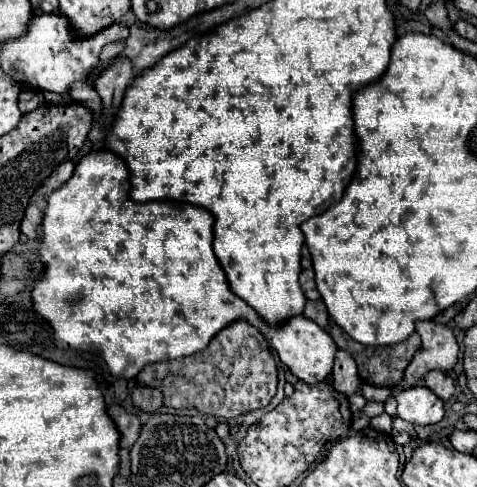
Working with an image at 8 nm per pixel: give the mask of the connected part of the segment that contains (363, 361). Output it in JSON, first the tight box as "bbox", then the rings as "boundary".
{"bbox":[330,326,420,386],"boundary":[[[330,326],[330,336],[340,350],[346,350],[358,364],[358,376],[372,386],[394,386],[404,368],[410,364],[414,352],[420,348],[420,336],[412,334],[404,342],[392,346],[364,346],[350,340],[350,336],[338,328]]]}

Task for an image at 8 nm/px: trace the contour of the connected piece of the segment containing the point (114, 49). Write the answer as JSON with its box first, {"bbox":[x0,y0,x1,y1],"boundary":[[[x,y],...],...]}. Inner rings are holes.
{"bbox":[100,41,125,66],"boundary":[[[123,41],[117,43],[109,43],[103,47],[100,53],[100,61],[103,66],[107,66],[110,60],[118,56],[125,48],[125,43]]]}

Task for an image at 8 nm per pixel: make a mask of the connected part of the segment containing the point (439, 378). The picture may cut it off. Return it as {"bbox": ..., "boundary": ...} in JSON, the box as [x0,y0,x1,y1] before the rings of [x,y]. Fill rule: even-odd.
{"bbox":[424,370,454,402],"boundary":[[[432,370],[424,376],[424,382],[426,382],[426,388],[430,388],[440,400],[448,402],[454,394],[454,380],[450,374],[444,374],[444,372],[438,372],[438,370]]]}

